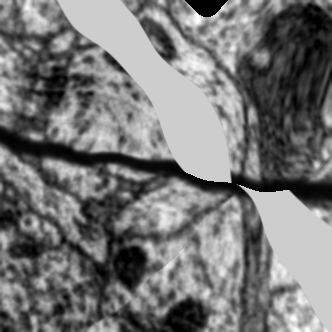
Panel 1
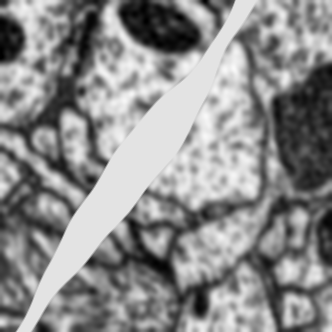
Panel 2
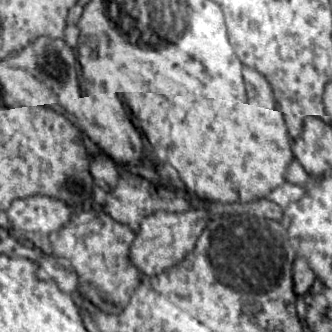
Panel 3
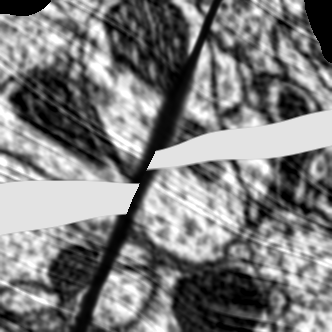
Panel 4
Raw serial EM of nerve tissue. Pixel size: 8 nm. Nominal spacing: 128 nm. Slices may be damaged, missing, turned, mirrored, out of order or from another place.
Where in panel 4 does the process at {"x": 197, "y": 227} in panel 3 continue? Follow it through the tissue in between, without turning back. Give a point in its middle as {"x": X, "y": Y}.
{"x": 113, "y": 303}

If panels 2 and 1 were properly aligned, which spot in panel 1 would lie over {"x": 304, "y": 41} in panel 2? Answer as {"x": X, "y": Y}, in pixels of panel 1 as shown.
{"x": 261, "y": 11}

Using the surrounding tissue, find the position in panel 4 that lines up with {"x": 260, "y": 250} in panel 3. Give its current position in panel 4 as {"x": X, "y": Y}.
{"x": 238, "y": 292}

